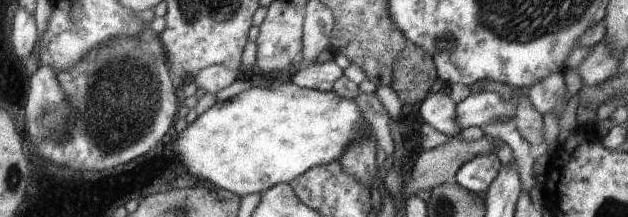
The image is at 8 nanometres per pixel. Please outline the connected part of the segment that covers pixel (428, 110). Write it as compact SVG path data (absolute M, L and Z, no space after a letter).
M440 90L431 91L421 102L419 107L420 118L423 122L427 122L438 132L442 132L449 139L457 137L460 132L460 126L456 126L454 122L454 108L456 104L454 100Z

